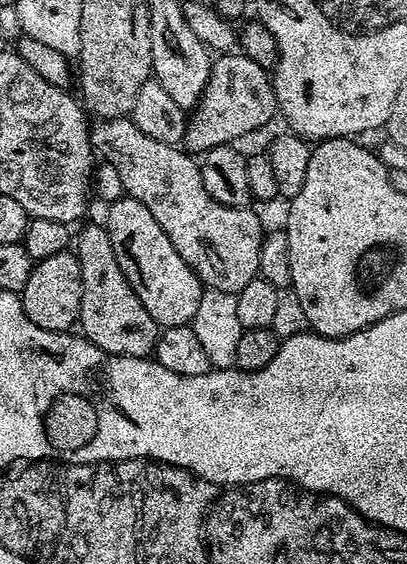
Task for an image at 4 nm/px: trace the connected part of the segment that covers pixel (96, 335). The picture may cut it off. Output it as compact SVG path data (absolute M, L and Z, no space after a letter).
M102 222L91 223L88 227L80 226L73 239L73 253L81 265L81 309L79 310L78 330L83 338L88 339L97 349L105 349L110 355L121 357L137 357L146 359L154 352L155 346L159 343L161 328L157 320L149 317L149 309L141 305L141 297L129 285L129 277L117 261L117 253L113 253L113 241L109 241L109 233Z

